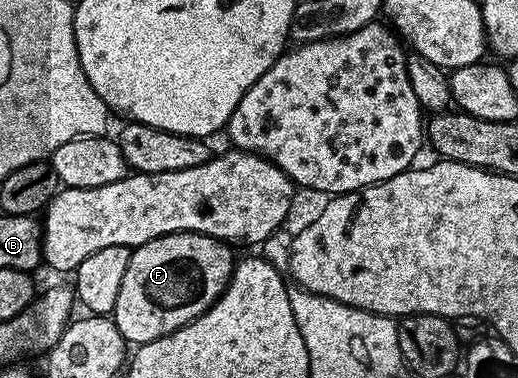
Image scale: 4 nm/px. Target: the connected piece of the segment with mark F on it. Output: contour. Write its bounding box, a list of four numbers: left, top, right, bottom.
[112,232,236,344]

